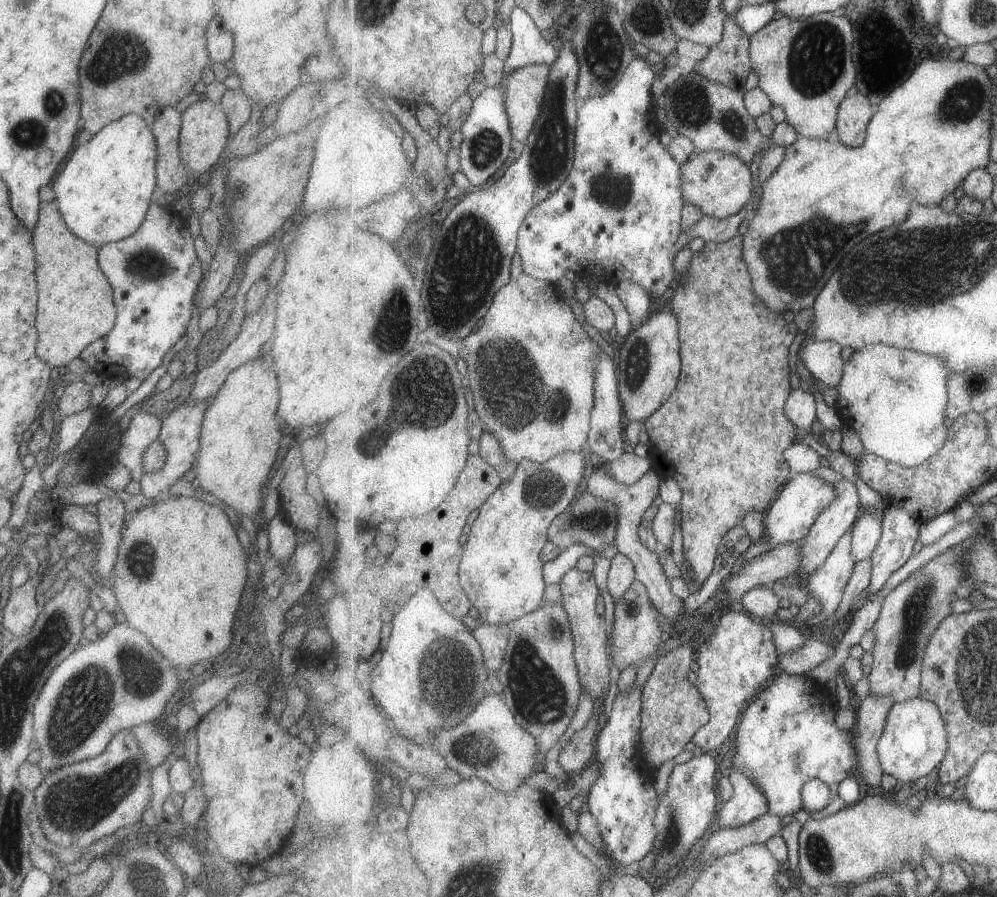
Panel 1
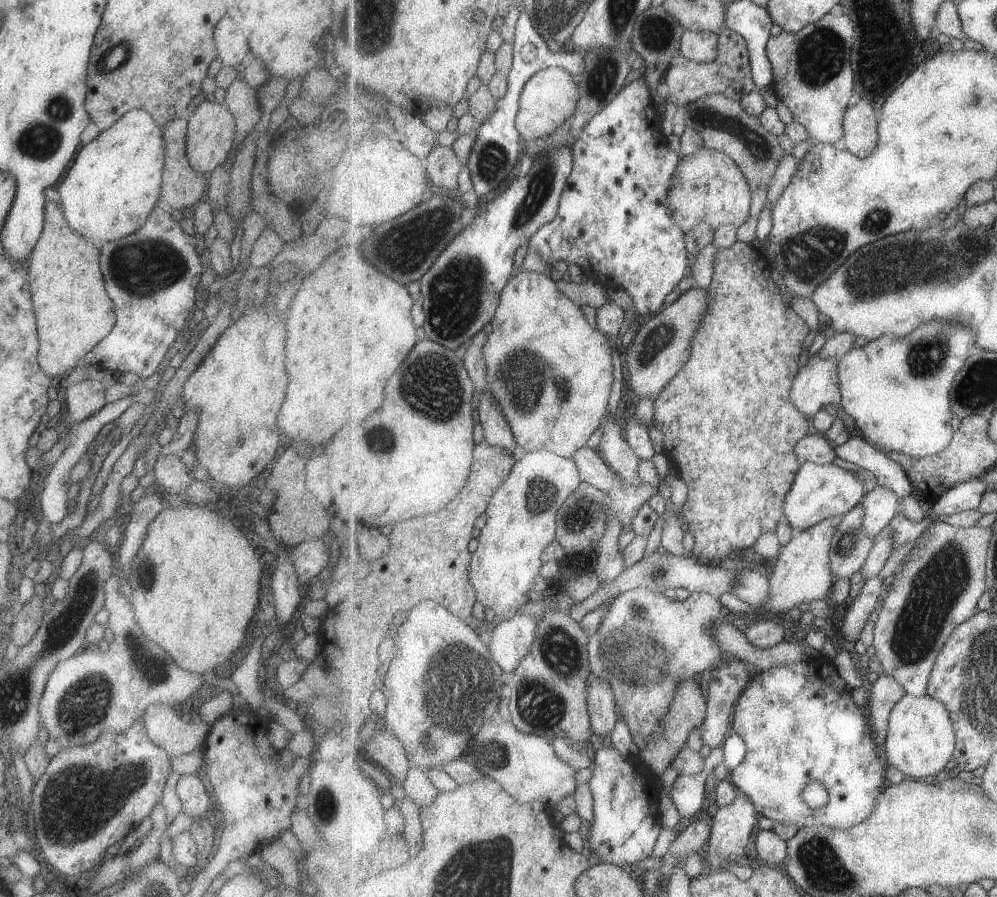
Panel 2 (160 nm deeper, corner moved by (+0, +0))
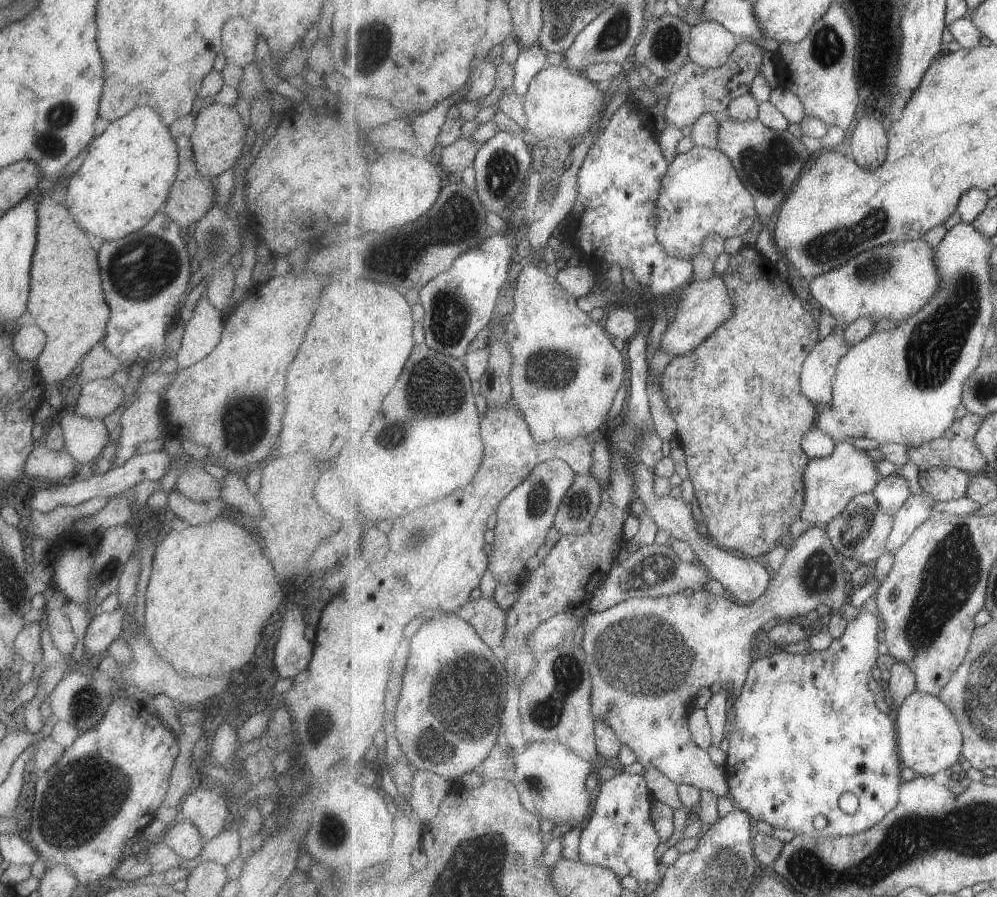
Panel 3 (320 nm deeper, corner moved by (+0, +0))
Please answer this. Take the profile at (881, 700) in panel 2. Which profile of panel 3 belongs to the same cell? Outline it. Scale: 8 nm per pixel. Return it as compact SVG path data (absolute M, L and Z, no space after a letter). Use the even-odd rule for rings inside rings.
M896 661L890 670L891 677L886 684L888 703L892 709L891 714L895 718L897 711L916 691L916 672L907 663Z

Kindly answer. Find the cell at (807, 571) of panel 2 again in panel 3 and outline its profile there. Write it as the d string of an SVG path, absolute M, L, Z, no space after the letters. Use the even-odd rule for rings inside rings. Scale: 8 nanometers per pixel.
M814 526L787 548L781 568L773 573L766 593L755 602L738 603L730 597L724 598L699 588L691 596L681 592L662 597L635 597L604 611L590 612L583 626L581 645L586 650L592 674L592 711L595 718L604 720L615 730L641 765L652 765L678 785L687 783L719 796L730 797L726 773L720 771L711 760L711 754L707 749L702 749L692 735L690 716L695 696L703 688L711 690L715 683L726 685L737 682L739 686L746 683L748 672L757 657L756 645L761 626L769 620L782 618L788 621L805 616L823 604L833 610L843 608L850 595L848 575L843 570L843 554L835 548L826 527Z

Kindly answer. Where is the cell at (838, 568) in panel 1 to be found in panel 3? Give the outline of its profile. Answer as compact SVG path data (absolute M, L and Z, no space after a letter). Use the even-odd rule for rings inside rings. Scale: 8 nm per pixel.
M874 491L856 496L835 520L827 526L835 548L843 557L854 558L861 564L873 564L887 550L887 541L894 529L896 516L886 513L879 504Z

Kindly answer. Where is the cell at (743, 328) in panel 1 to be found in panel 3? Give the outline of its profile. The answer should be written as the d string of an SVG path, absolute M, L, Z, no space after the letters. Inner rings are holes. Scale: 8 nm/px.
M753 245L745 246L743 250L731 256L729 266L723 276L734 296L733 300L736 306L734 314L693 352L673 359L662 375L661 394L672 412L675 422L677 422L675 436L684 449L687 468L693 482L693 495L700 505L703 518L705 518L709 538L724 549L756 560L763 560L765 554L769 554L771 549L780 544L783 538L789 536L791 524L801 519L800 515L806 501L804 476L811 458L802 447L802 440L805 434L815 426L815 418L817 418L820 409L806 394L801 392L801 380L807 357L815 350L819 342L819 323L813 322L811 304L803 300L801 296L797 296L797 292L786 280L780 265L771 263Z

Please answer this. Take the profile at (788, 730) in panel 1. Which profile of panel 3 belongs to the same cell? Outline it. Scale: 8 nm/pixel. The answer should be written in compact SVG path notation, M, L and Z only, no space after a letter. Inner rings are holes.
M863 604L859 608L858 618L847 624L844 634L835 639L827 650L805 654L781 651L774 655L757 656L751 665L743 690L734 704L735 724L732 732L729 733L730 747L727 750L725 773L730 784L730 798L735 807L748 812L755 820L767 822L773 828L792 830L796 835L806 834L815 838L851 836L873 828L899 804L900 790L904 781L901 780L903 762L898 741L898 727L891 713L885 714L879 710L875 702L875 694L869 690L869 680L873 676L873 668L878 664L880 655L877 652L877 646L879 646L877 634L883 627L883 621L880 616L874 616L871 612L865 612L862 609ZM845 792L853 793L859 800L859 806L853 814L844 812L839 806L839 800Z

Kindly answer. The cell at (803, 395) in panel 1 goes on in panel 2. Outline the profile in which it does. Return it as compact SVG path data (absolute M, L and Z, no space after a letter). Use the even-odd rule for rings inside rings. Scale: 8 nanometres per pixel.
M819 352L815 353L808 361L807 364L800 369L797 378L795 379L795 386L791 390L791 396L794 405L803 413L807 418L812 418L821 409L830 410L835 417L841 420L844 428L846 429L850 438L861 438L863 432L856 426L854 420L845 414L841 407L841 390L839 390L839 376L837 376L837 362L836 358L820 357Z

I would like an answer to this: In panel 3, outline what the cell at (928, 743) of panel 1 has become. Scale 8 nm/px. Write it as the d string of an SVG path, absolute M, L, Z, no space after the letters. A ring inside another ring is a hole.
M916 690L905 699L894 719L898 727L902 766L913 770L916 776L931 777L963 760L962 728L957 715L939 697Z

